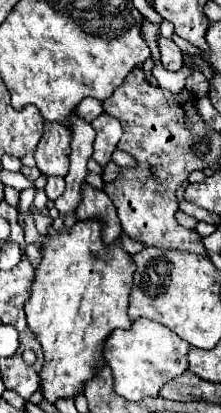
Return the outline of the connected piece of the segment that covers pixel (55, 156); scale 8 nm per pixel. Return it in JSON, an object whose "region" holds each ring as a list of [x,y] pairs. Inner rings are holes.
{"region":[[[44,123],[44,135],[36,149],[36,165],[42,175],[66,177],[66,155],[70,153],[72,135],[60,123]]]}

